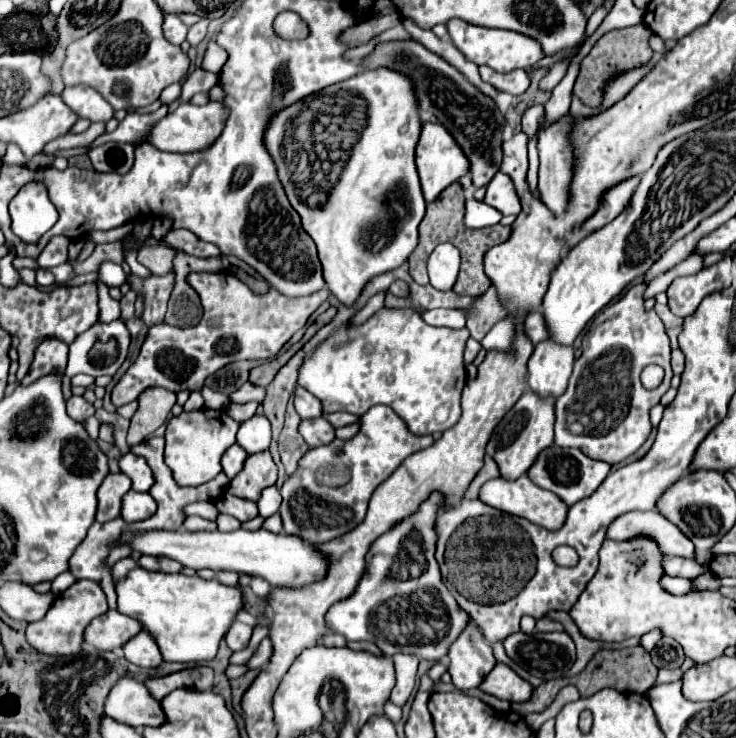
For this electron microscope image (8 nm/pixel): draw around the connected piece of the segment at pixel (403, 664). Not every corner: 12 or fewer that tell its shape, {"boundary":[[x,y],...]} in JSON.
{"boundary":[[394,654],[390,700],[404,706],[416,686],[418,658]]}

